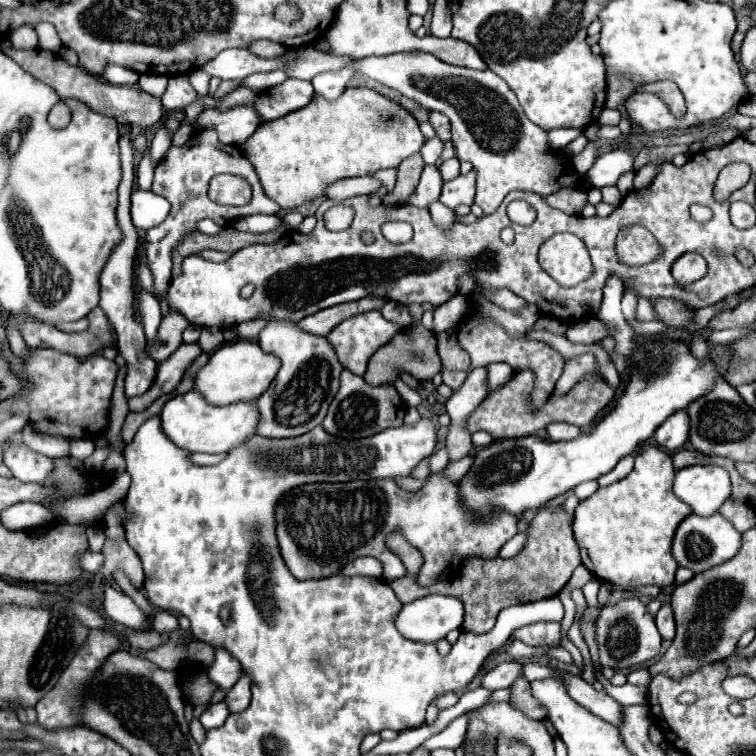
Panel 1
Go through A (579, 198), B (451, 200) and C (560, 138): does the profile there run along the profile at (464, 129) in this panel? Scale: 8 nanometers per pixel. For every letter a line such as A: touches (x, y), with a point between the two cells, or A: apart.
A: touches (563, 188)
B: touches (475, 185)
C: touches (549, 142)

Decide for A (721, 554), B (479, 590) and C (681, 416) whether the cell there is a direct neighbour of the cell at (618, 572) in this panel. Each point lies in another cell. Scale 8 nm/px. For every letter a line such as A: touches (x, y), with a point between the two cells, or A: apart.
A: touches (672, 539)
B: touches (575, 540)
C: touches (661, 447)

